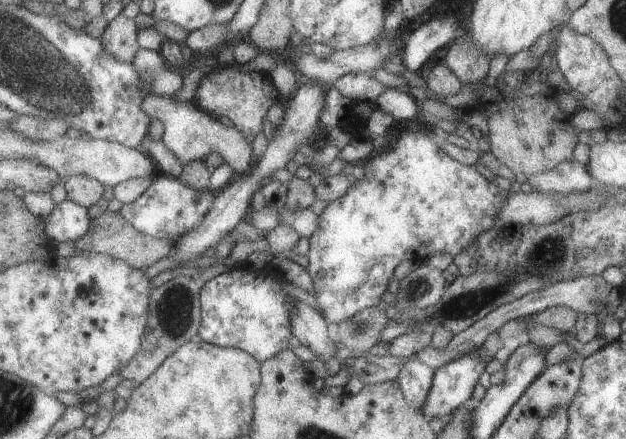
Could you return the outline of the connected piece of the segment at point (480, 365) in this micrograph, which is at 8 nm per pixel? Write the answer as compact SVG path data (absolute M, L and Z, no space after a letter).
M481 348L454 362L437 367L432 388L429 390L421 413L428 419L446 420L474 391L478 378L486 370L487 362L480 357Z

